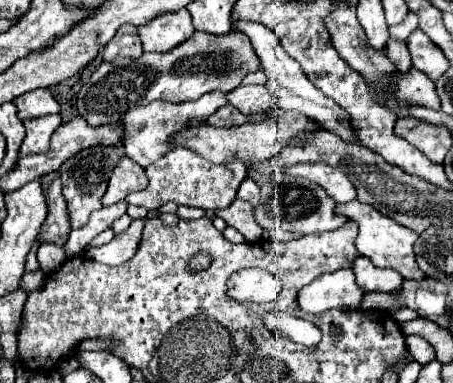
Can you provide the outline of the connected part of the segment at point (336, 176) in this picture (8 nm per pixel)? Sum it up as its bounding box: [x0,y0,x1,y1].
[287,163,357,203]

